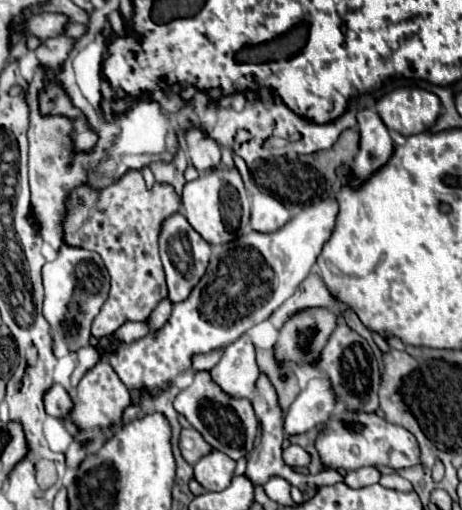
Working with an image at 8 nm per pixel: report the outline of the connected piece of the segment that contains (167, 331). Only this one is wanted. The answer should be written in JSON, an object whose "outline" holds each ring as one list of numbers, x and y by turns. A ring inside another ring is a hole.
{"outline":[[334,199,310,205,286,205,291,219,274,233,252,231,234,243,212,247,212,259,202,281,182,303,174,303,172,315,158,331,132,343,116,343,108,363,130,391,158,397,176,383,178,375,192,369,192,355,224,349,242,333,268,319,308,277,322,245,330,239,338,215],[256,251,262,259,256,259]]}

